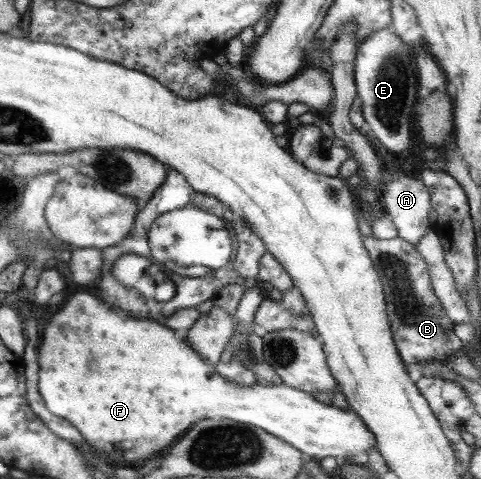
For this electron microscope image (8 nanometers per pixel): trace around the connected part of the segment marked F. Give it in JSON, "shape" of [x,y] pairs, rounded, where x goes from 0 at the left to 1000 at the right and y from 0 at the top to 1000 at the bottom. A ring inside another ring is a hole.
{"shape":[[[162,610],[162,614],[146,618],[146,622],[129,635],[129,643],[125,643],[116,656],[104,660],[96,685],[87,689],[87,714],[83,714],[83,722],[79,722],[79,802],[75,802],[75,806],[79,806],[79,818],[83,818],[83,831],[87,831],[87,839],[96,843],[96,852],[100,852],[104,864],[141,877],[141,881],[175,910],[175,919],[179,919],[187,931],[195,931],[200,939],[208,939],[208,944],[237,944],[237,935],[245,935],[245,931],[254,927],[258,944],[262,944],[262,939],[266,939],[266,944],[279,944],[279,948],[287,944],[291,956],[312,956],[312,952],[320,948],[320,939],[333,944],[337,935],[353,931],[383,898],[391,898],[391,889],[399,889],[403,881],[424,877],[424,873],[437,879],[447,875],[476,875],[478,879],[499,885],[528,889],[530,894],[549,898],[555,906],[588,919],[595,927],[609,931],[615,939],[622,939],[630,952],[657,960],[678,956],[678,952],[690,952],[694,956],[715,954],[717,958],[748,960],[755,965],[761,952],[761,939],[771,931],[780,931],[778,910],[757,891],[753,879],[748,879],[732,856],[715,856],[692,846],[680,848],[678,843],[667,843],[644,827],[644,823],[603,810],[603,806],[595,806],[595,802],[588,800],[578,802],[578,806],[545,806],[545,802],[528,797],[524,806],[491,806],[491,802],[474,797],[470,789],[462,789],[462,785],[445,772],[449,764],[432,756],[432,752],[424,752],[420,741],[410,737],[389,716],[383,704],[385,699],[380,695],[353,689],[320,666],[295,664],[295,668],[291,668],[291,664],[266,664],[266,660],[258,660],[254,651],[241,656],[241,651],[233,651],[229,643],[220,643],[208,626],[200,626],[195,618],[187,618],[187,614],[179,614],[179,610]]]}

